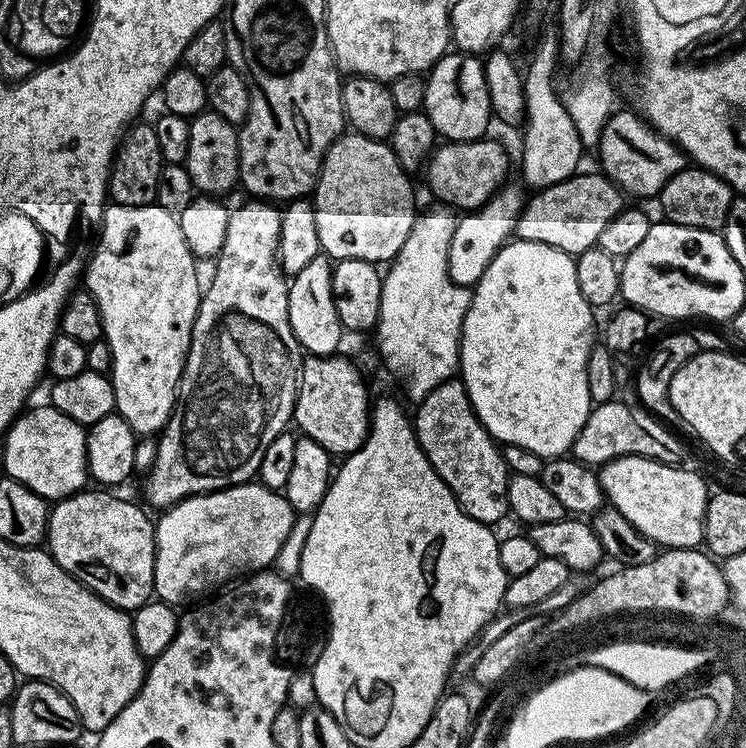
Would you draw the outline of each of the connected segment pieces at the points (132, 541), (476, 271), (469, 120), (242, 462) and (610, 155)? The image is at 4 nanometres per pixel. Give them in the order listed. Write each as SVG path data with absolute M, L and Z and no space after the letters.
M81 490L73 496L55 501L48 513L47 551L51 552L58 566L75 580L101 596L108 604L125 610L135 610L149 603L154 596L154 566L156 565L156 529L153 517L148 517L136 504L111 496L111 491Z
M512 182L507 183L485 203L483 208L467 213L457 221L447 256L450 278L454 282L464 287L475 287L477 281L485 274L489 262L511 239L515 233L517 218L520 217L526 203L526 195L524 196L522 192L523 187L518 186Z
M459 50L445 54L427 73L426 98L422 110L445 141L481 139L487 133L484 131L488 123L494 120L490 94L486 90L484 60L479 55L465 54Z
M248 202L252 204L244 204L241 208L233 207L228 214L228 225L226 226L226 242L222 246L219 256L215 257L214 264L216 264L216 273L212 276L212 285L203 289L200 305L198 306L198 314L196 315L196 321L194 322L194 330L192 331L192 337L190 338L190 350L188 351L188 357L184 363L184 373L180 375L180 386L176 394L176 406L172 410L172 417L169 418L168 424L164 427L163 432L159 433L157 446L157 460L154 462L150 471L150 478L152 481L144 488L144 496L153 504L154 507L160 508L159 510L167 510L172 507L173 504L178 503L180 500L185 500L191 496L202 496L206 492L218 492L222 488L228 488L228 480L233 480L235 484L247 484L259 473L260 463L262 462L262 454L266 454L266 446L270 446L270 442L274 442L274 438L278 438L278 434L282 434L293 423L294 413L296 410L296 392L300 389L300 370L302 367L302 349L298 338L294 338L294 330L290 330L290 314L288 313L288 286L289 281L286 279L285 273L280 267L280 261L278 259L280 254L280 217L282 215L279 207L273 206L268 202Z
M616 110L601 132L598 153L603 175L620 187L620 191L632 196L659 197L662 186L686 167L686 157L673 140L660 135L635 111Z

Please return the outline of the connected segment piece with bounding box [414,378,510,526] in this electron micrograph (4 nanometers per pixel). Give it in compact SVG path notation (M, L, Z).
M453 378L442 382L442 386L430 390L430 394L426 394L426 398L419 401L417 408L420 409L417 410L416 416L414 412L416 440L426 458L434 466L434 470L442 478L442 482L446 482L446 486L470 518L489 526L496 526L496 523L504 515L507 517L510 512L508 506L510 469L504 462L504 453L498 447L497 441L492 439L492 435L484 429L484 423L476 417L463 379Z

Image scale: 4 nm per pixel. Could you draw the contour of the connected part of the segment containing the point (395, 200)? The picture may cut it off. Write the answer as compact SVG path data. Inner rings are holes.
M353 131L340 135L324 155L320 175L316 177L314 195L311 197L321 253L333 261L395 260L418 215L416 196L412 193L412 184L408 180L411 180L409 173L404 171L404 167L385 141L366 138Z

